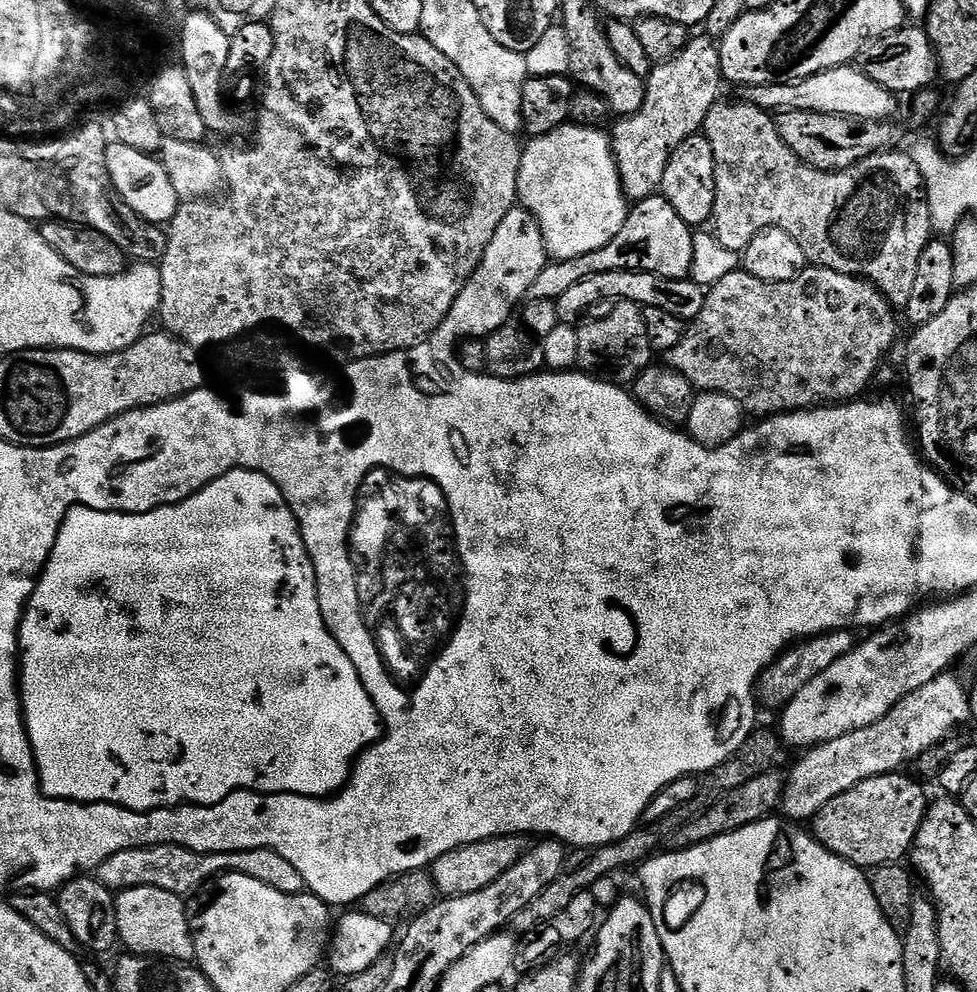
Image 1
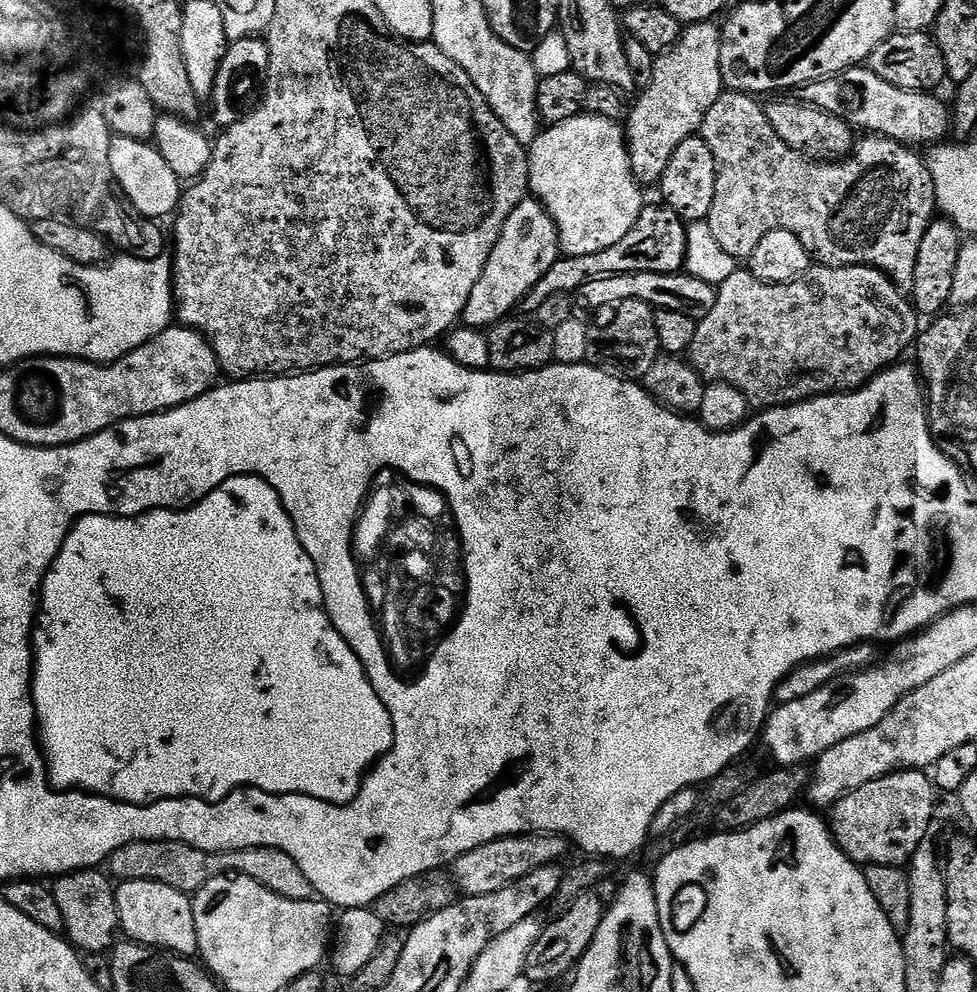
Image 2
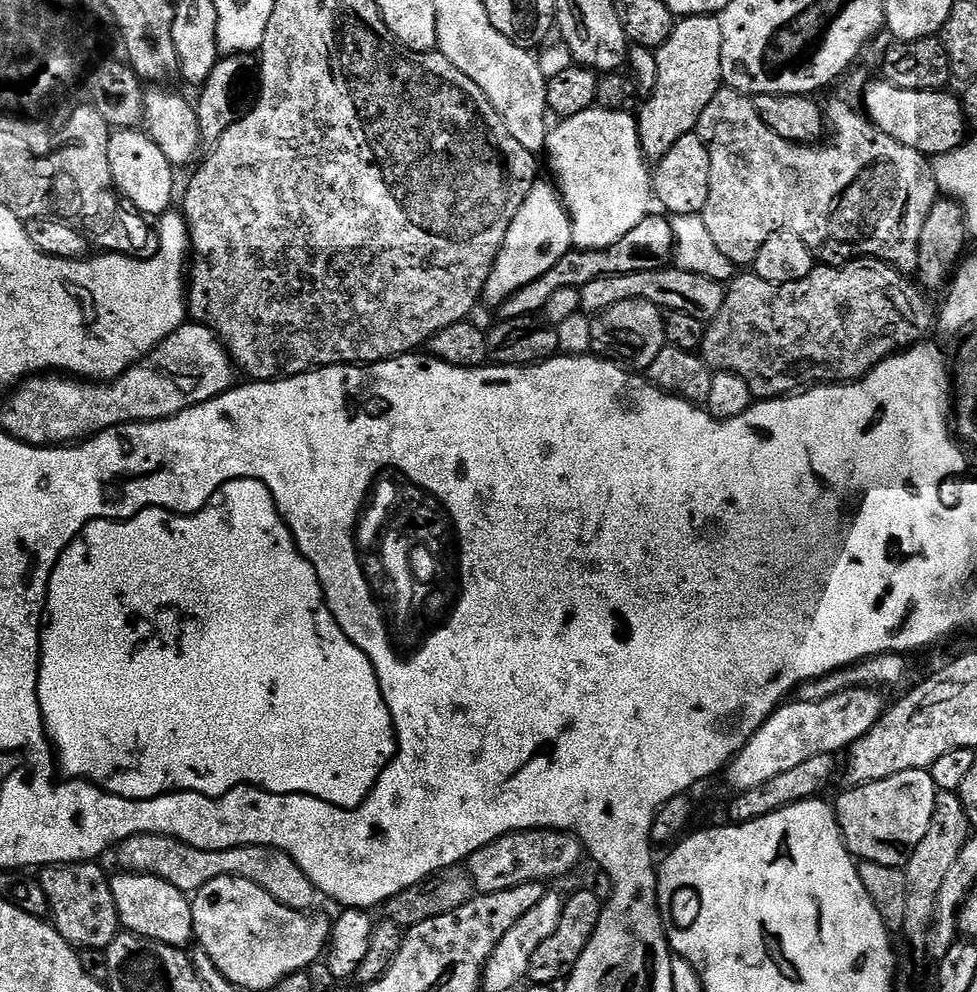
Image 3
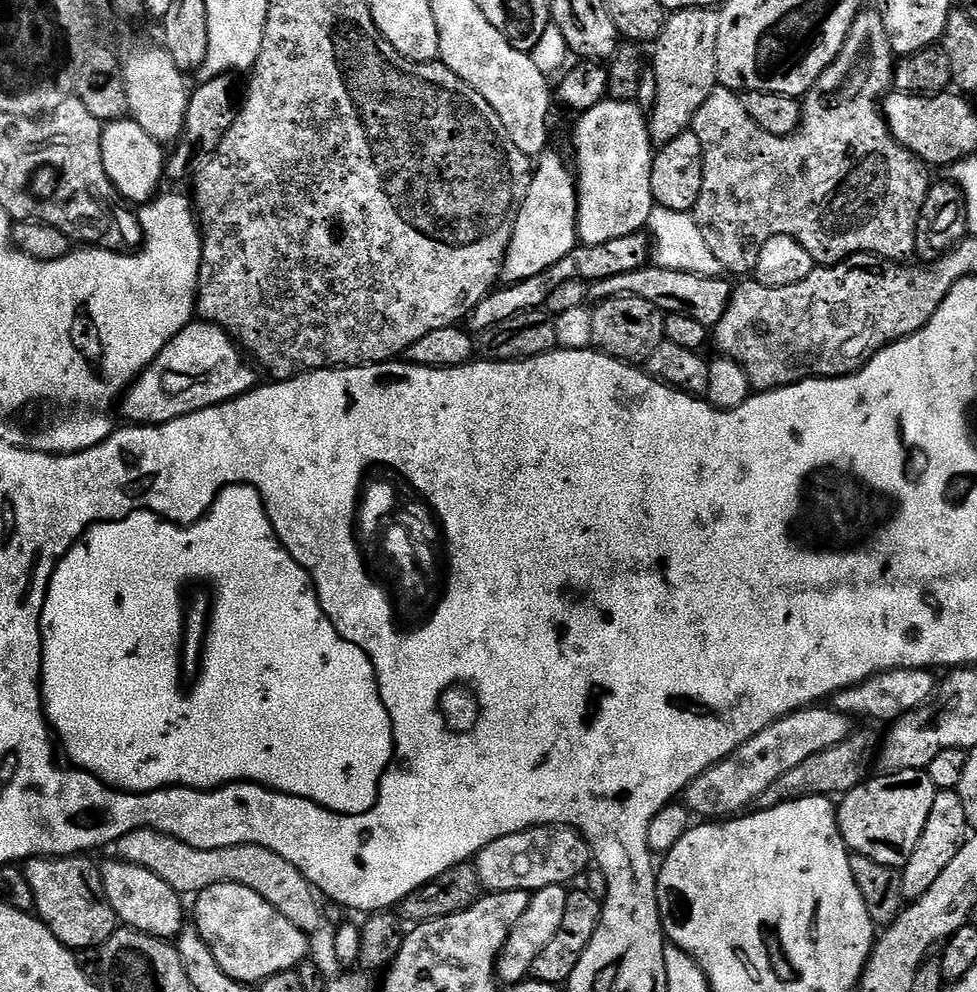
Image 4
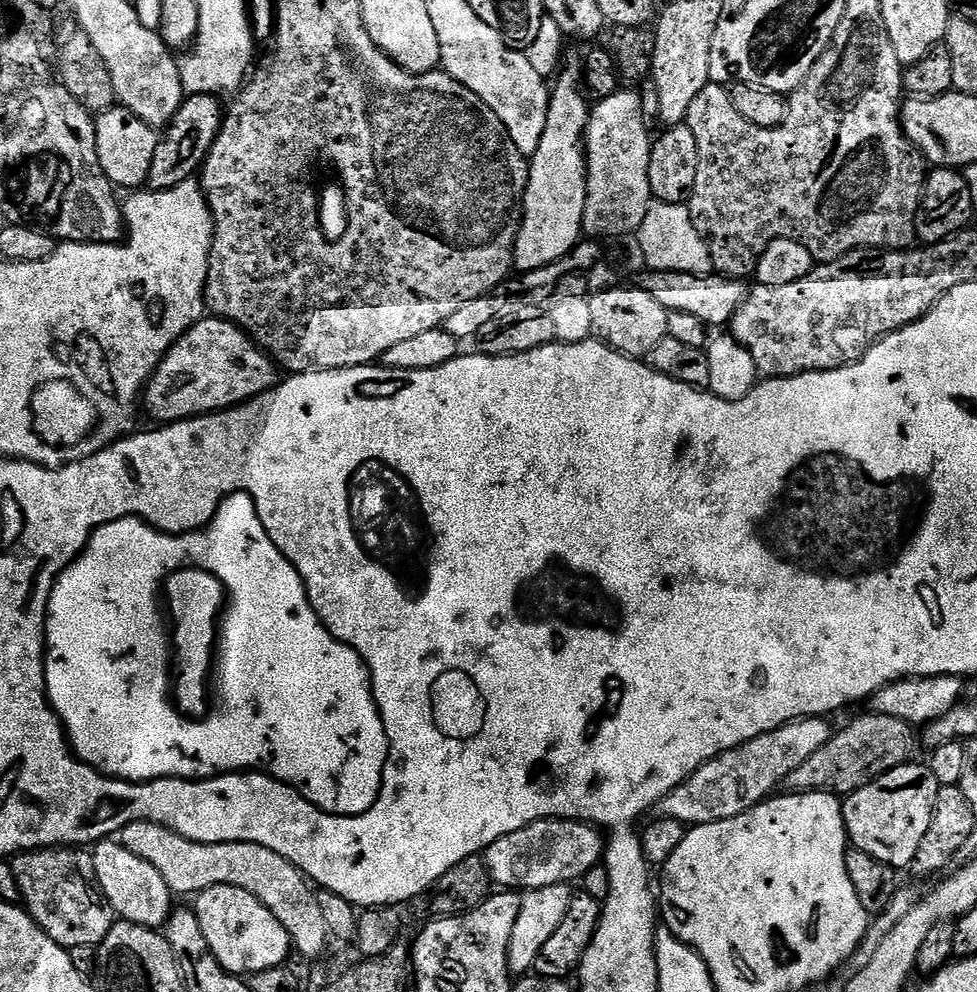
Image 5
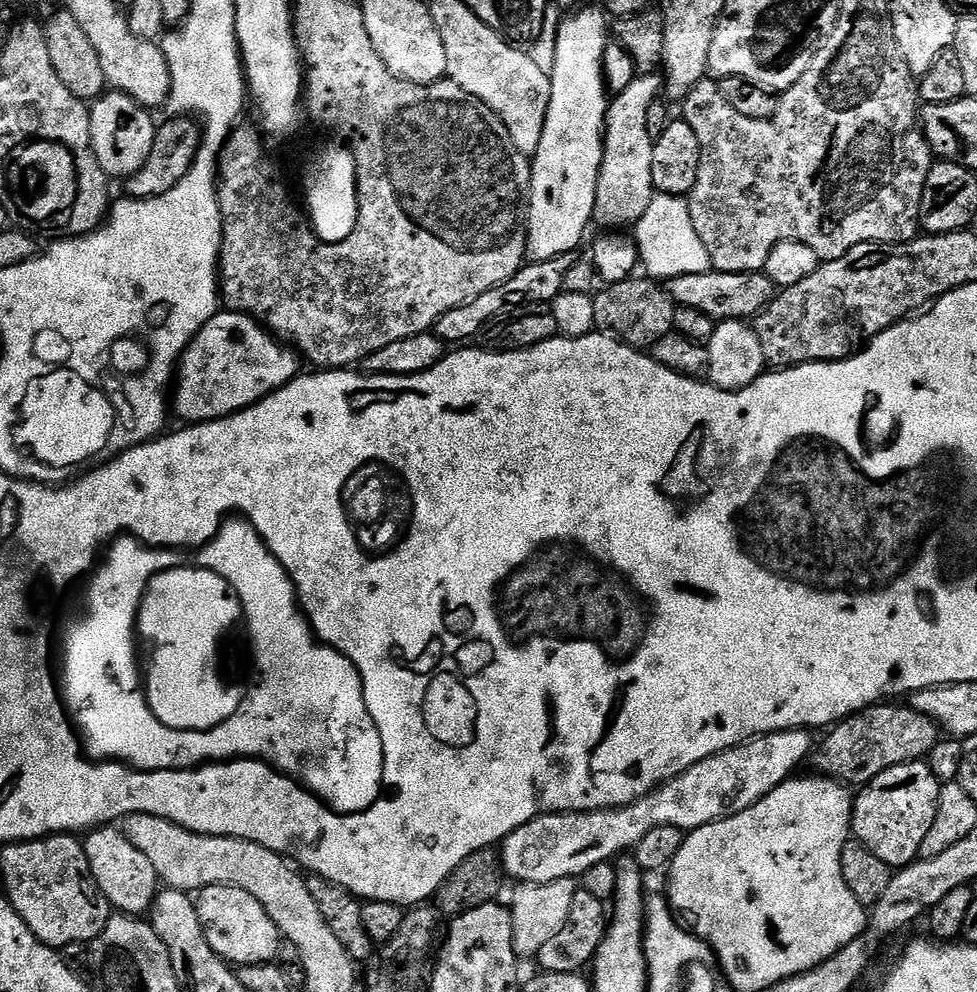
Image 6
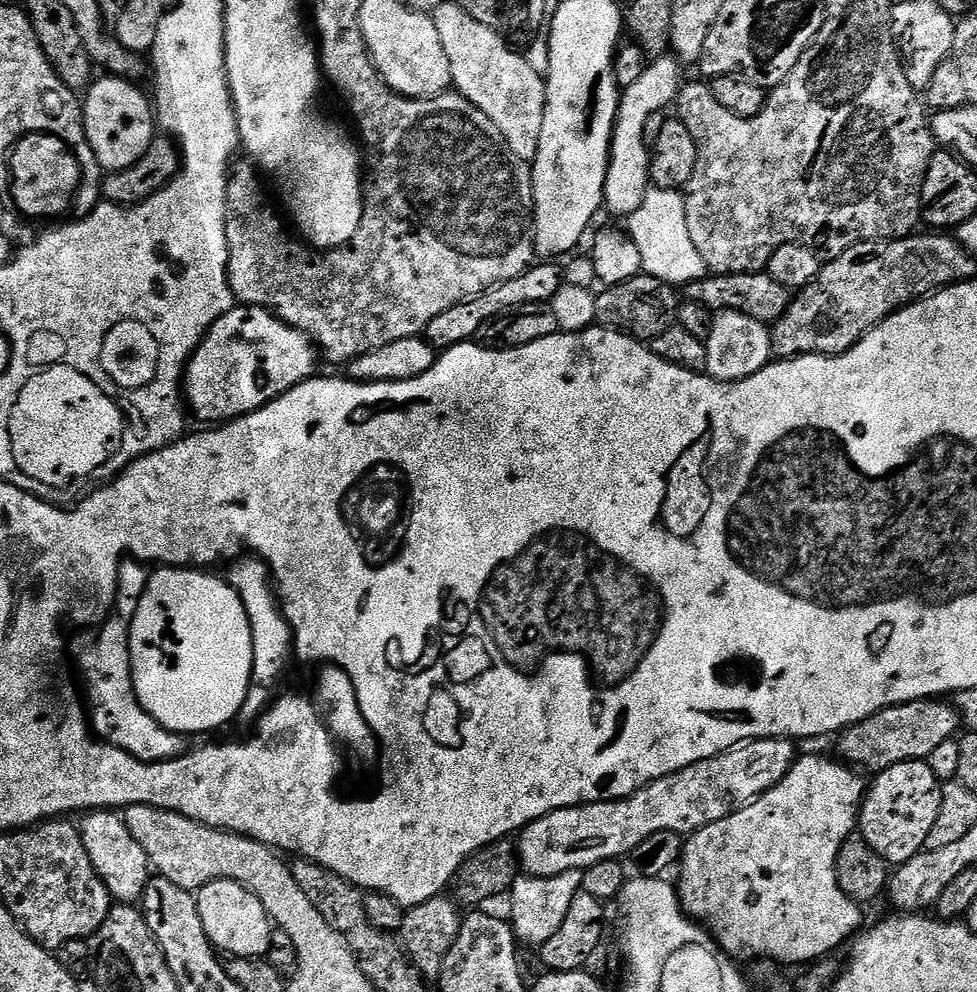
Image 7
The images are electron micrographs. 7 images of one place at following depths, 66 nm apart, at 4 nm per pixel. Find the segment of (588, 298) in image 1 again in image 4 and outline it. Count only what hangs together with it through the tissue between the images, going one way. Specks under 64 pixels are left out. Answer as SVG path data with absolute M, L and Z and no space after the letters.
M649 266L626 274L618 274L614 278L595 281L591 285L590 296L596 302L609 300L615 296L646 298L646 302L658 306L665 314L681 312L712 330L722 318L722 314L726 314L728 303L732 301L732 289L733 285L727 284L720 276L699 276L689 272Z

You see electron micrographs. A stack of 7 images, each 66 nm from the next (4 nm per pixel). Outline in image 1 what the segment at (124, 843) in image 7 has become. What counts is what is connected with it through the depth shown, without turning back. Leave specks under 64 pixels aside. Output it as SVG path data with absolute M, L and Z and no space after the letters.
M138 886L125 888L116 896L116 917L118 918L119 943L125 944L129 953L137 956L150 956L169 962L195 961L194 938L188 925L188 908L179 896L166 890L158 890L154 886Z

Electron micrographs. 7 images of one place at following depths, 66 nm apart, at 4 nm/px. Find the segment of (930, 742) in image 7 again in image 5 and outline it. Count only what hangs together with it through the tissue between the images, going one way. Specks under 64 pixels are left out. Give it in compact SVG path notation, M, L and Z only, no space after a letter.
M867 714L856 716L844 729L837 731L806 762L802 762L784 779L782 788L785 793L830 792L841 798L851 792L862 790L882 774L894 770L899 764L909 763L916 752L918 732L913 725L902 718L892 718L886 714Z

